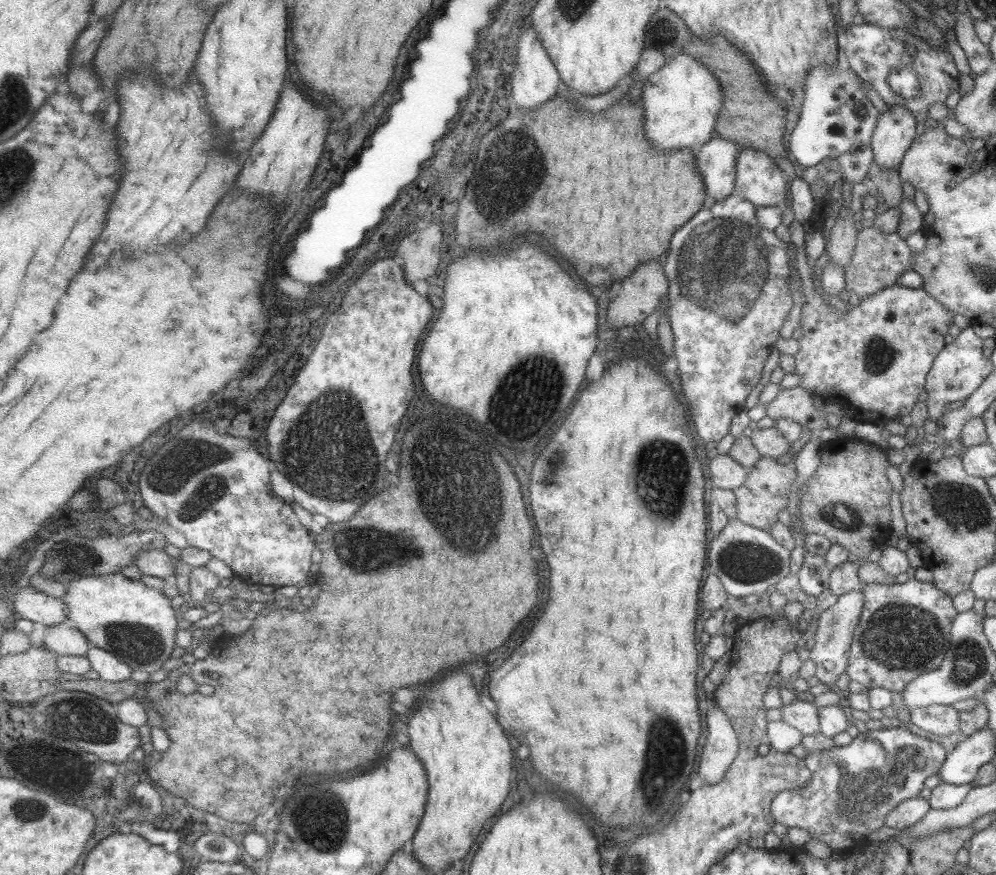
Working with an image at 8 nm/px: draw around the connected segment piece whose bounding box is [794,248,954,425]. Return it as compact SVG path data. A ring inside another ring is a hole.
M801 248L795 261L804 301L797 326L802 335L796 340L798 350L794 354L794 373L798 376L798 385L822 401L833 401L855 423L862 421L883 425L887 421L909 415L913 404L918 401L917 396L924 391L925 375L935 355L945 346L945 335L949 324L953 324L954 313L941 306L921 287L907 288L892 284L860 298L856 306L846 303L846 312L841 315L837 309L826 304L811 285L805 259Z

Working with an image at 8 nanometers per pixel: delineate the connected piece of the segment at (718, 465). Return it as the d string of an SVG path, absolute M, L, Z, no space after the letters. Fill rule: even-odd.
M727 454L713 456L707 464L712 489L733 490L741 486L747 471L747 467L741 466Z

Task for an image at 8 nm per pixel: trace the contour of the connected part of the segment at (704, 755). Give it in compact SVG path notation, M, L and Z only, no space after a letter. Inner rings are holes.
M713 694L707 695L709 701L705 716L707 737L699 752L697 774L703 776L703 784L717 784L737 755L738 738L728 716L715 706Z

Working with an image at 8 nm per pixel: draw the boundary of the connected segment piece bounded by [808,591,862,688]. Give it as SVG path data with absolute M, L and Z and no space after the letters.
M846 592L837 597L836 602L825 609L818 617L814 633L814 644L810 649L810 658L815 665L815 678L831 688L842 672L846 671L849 649L853 640L853 631L857 626L862 609L862 592Z

